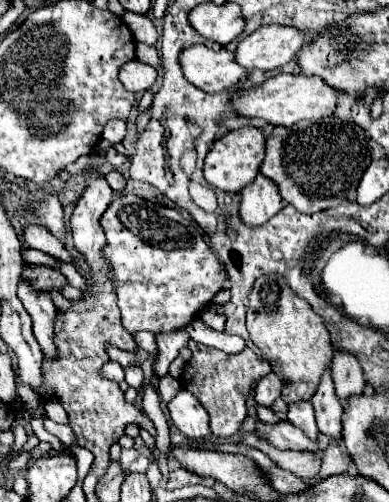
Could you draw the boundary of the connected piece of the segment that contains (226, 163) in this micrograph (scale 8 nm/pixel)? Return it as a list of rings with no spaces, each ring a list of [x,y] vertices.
[[[243,126],[239,130],[229,132],[227,136],[215,140],[213,148],[209,150],[209,154],[205,158],[203,176],[213,188],[219,188],[219,190],[225,190],[225,192],[239,192],[249,182],[253,182],[255,176],[259,174],[263,154],[265,154],[265,136],[263,136],[263,132],[255,126]]]

